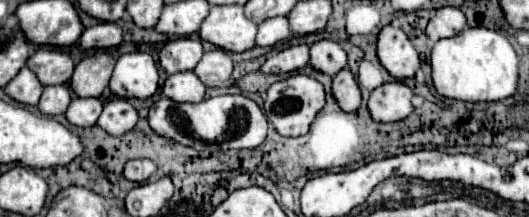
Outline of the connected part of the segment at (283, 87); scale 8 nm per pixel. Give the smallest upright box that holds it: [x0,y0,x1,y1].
[264,75,326,137]

